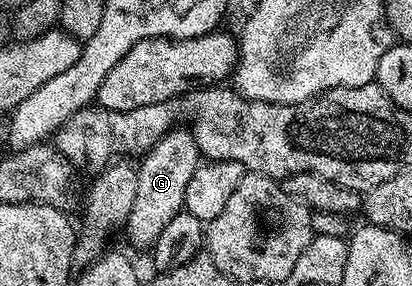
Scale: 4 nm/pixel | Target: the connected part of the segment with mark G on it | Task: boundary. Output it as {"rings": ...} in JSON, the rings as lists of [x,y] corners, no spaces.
{"rings":[[[182,126],[166,132],[147,153],[143,154],[137,166],[136,197],[125,225],[127,238],[135,247],[144,251],[154,247],[155,240],[164,230],[166,223],[182,211],[185,186],[189,184],[194,170],[200,163],[201,157],[195,136],[190,129]]]}

